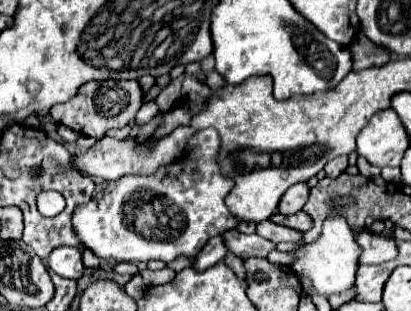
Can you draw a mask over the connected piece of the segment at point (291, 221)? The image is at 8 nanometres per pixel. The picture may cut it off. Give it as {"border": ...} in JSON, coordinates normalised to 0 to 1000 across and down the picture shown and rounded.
{"border":[[[725,678],[725,685],[715,685],[715,691],[667,685],[667,691],[657,698],[657,711],[676,717],[676,723],[696,723],[696,730],[706,730],[706,736],[720,736],[720,743],[730,743],[730,749],[745,749],[745,743],[759,730],[759,704],[745,698],[740,678]]]}

